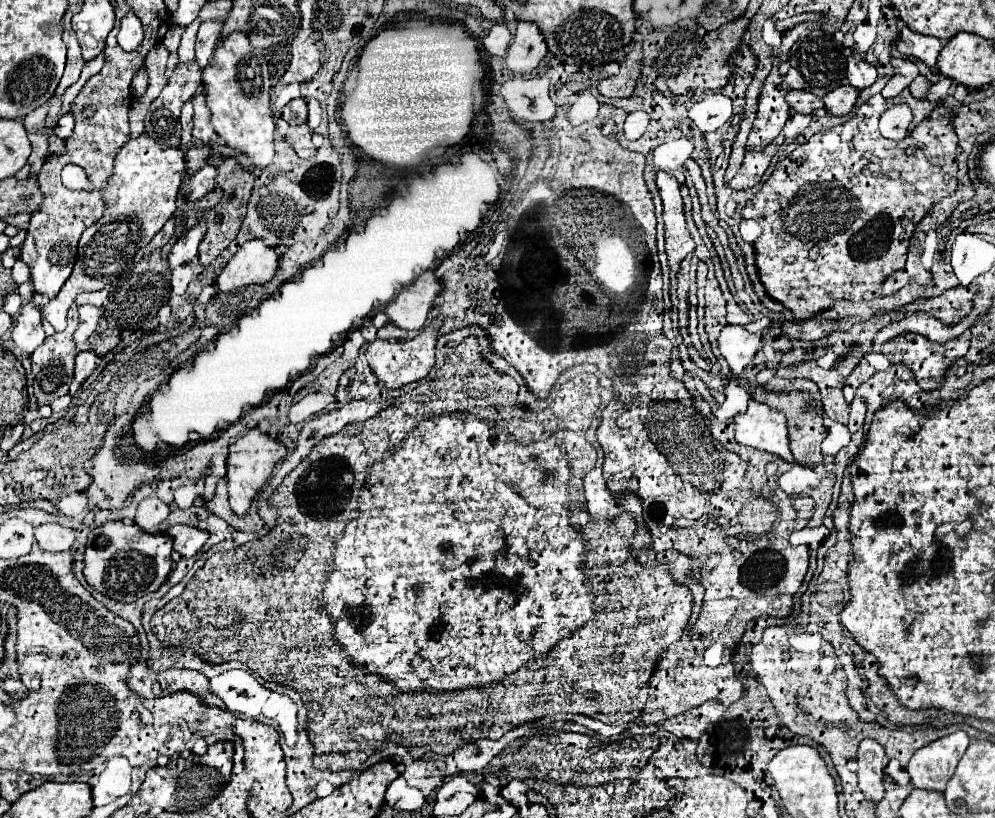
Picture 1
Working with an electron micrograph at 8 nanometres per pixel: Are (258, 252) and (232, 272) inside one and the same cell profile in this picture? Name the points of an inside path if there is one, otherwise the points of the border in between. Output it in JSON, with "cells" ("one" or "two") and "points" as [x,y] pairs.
{"cells":"one","points":[[244,261]]}

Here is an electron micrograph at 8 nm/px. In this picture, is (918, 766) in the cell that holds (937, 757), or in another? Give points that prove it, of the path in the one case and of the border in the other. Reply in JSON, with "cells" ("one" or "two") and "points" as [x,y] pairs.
{"cells":"one","points":[[927,758]]}

